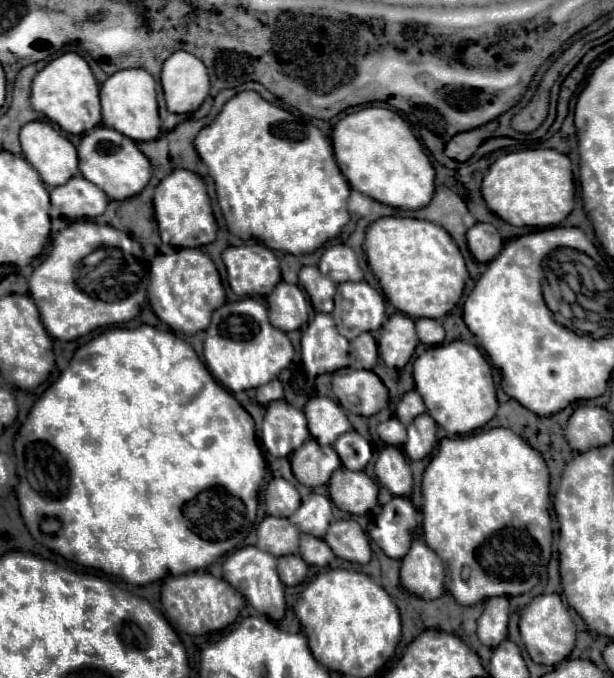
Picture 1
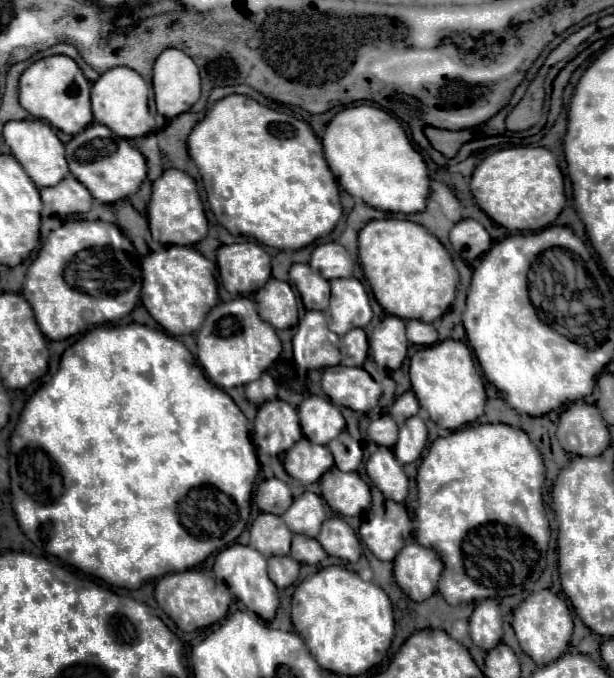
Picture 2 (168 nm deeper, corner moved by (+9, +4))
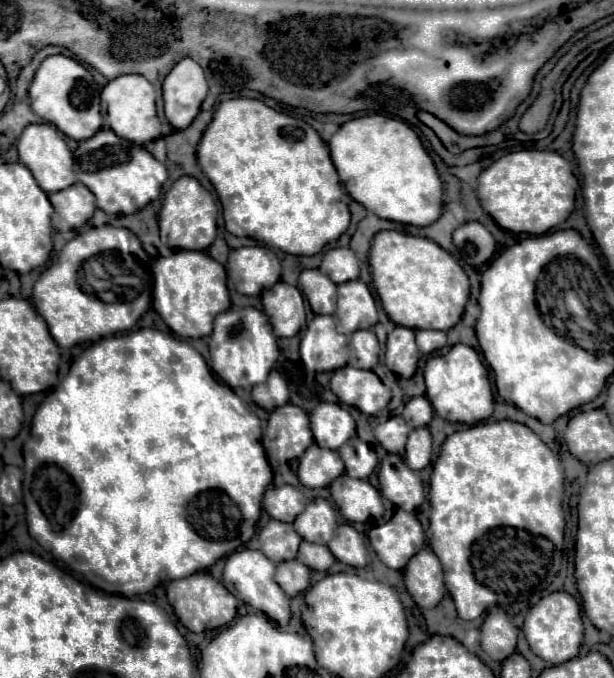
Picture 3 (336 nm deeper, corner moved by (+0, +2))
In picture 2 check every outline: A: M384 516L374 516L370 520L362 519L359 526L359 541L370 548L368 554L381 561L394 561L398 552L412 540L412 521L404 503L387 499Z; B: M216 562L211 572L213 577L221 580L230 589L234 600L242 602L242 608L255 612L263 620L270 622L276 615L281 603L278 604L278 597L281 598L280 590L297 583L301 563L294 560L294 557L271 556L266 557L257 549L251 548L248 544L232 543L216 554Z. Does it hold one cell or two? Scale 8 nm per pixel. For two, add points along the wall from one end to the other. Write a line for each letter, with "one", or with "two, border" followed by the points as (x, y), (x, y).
A: one
B: two, border (267, 557), (267, 575), (279, 590)

